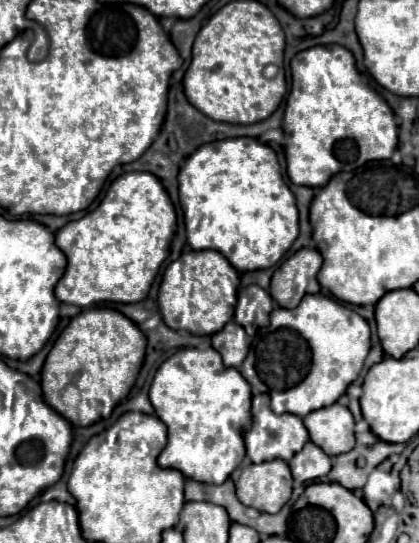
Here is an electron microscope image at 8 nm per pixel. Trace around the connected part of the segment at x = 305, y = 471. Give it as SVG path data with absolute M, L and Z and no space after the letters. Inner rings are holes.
M309 441L289 461L289 469L293 473L293 479L297 479L297 481L311 481L311 479L317 479L317 477L329 473L331 459L315 443Z

